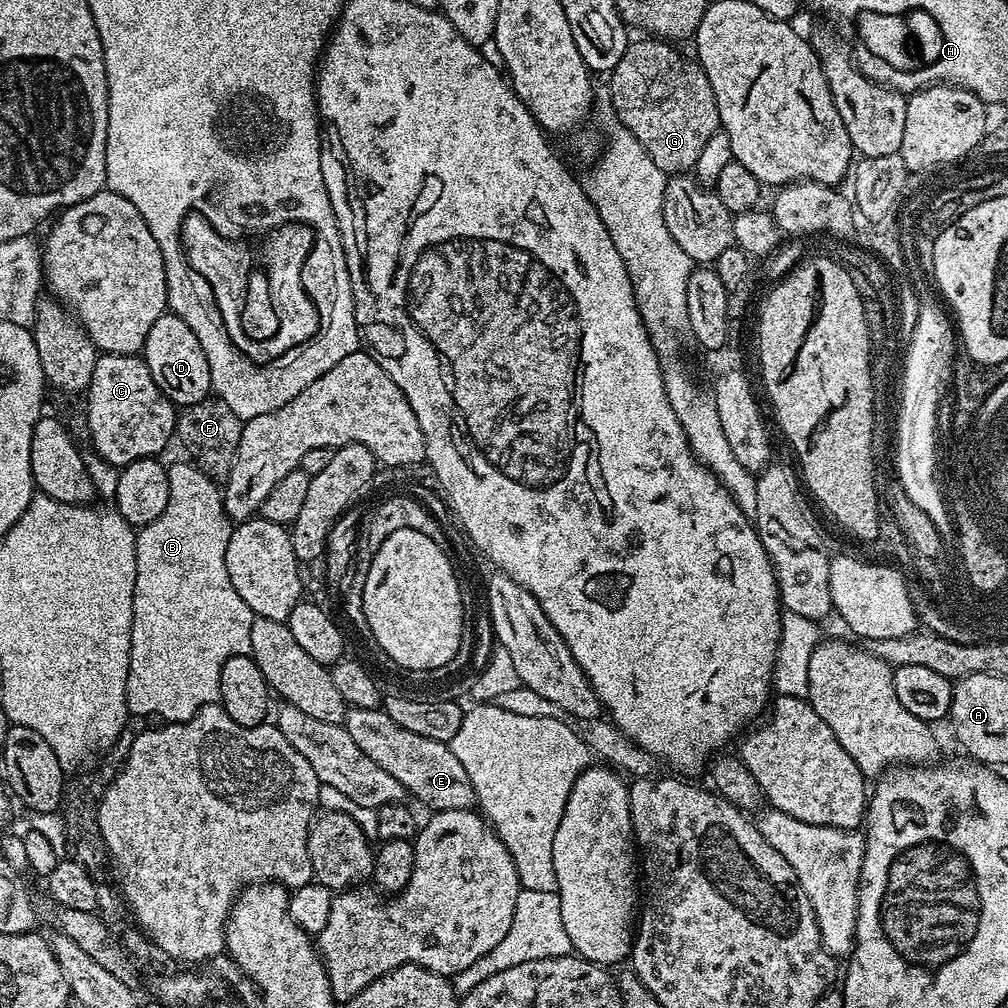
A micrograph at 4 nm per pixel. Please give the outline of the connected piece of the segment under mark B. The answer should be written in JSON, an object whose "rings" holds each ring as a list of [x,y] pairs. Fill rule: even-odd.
{"rings":[[[191,462],[185,464],[171,464],[167,465],[168,481],[172,484],[170,486],[170,498],[166,502],[166,510],[162,510],[162,514],[158,518],[154,518],[154,522],[150,522],[145,528],[139,529],[136,532],[136,577],[134,578],[134,614],[132,615],[132,629],[130,630],[130,670],[126,678],[126,702],[128,703],[129,713],[133,717],[136,716],[161,716],[159,719],[164,722],[179,722],[188,720],[194,714],[198,714],[202,710],[202,706],[207,704],[215,704],[220,699],[220,679],[222,678],[222,666],[226,666],[226,658],[234,658],[235,656],[247,656],[252,651],[250,646],[250,626],[253,622],[252,611],[250,606],[246,606],[246,602],[242,602],[242,597],[238,595],[238,590],[234,590],[234,585],[230,582],[230,574],[226,574],[226,546],[230,542],[230,534],[234,527],[233,521],[229,520],[226,510],[224,509],[224,502],[222,499],[222,488],[213,477],[208,476],[201,468],[197,468]]]}

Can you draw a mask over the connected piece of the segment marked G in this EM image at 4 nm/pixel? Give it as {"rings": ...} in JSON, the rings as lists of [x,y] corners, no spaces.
{"rings":[[[659,38],[633,39],[628,48],[618,58],[618,66],[610,73],[612,80],[608,84],[608,92],[612,95],[612,108],[616,111],[619,127],[630,130],[638,142],[642,142],[642,150],[654,158],[654,166],[658,166],[665,174],[688,174],[695,169],[698,157],[710,142],[713,134],[721,131],[718,102],[714,90],[710,86],[710,78],[706,78],[704,67],[691,55],[683,56],[679,47]]]}

